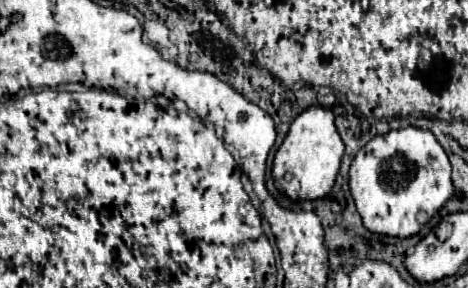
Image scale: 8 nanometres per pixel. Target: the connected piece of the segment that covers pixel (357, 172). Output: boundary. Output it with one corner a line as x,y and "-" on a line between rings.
406,127
370,139
350,165
350,191
366,229
380,235
412,237
452,197
450,161
434,135

